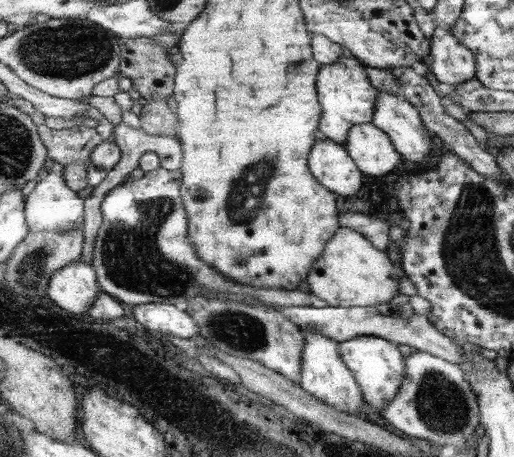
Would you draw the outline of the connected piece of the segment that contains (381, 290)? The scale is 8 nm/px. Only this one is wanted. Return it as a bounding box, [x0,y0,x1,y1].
[306,227,398,307]

